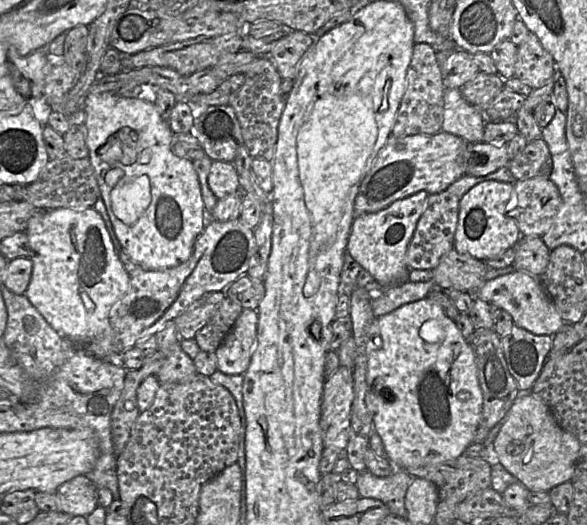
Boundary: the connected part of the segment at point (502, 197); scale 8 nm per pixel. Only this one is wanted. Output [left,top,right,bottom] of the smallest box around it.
[454,180,521,261]

